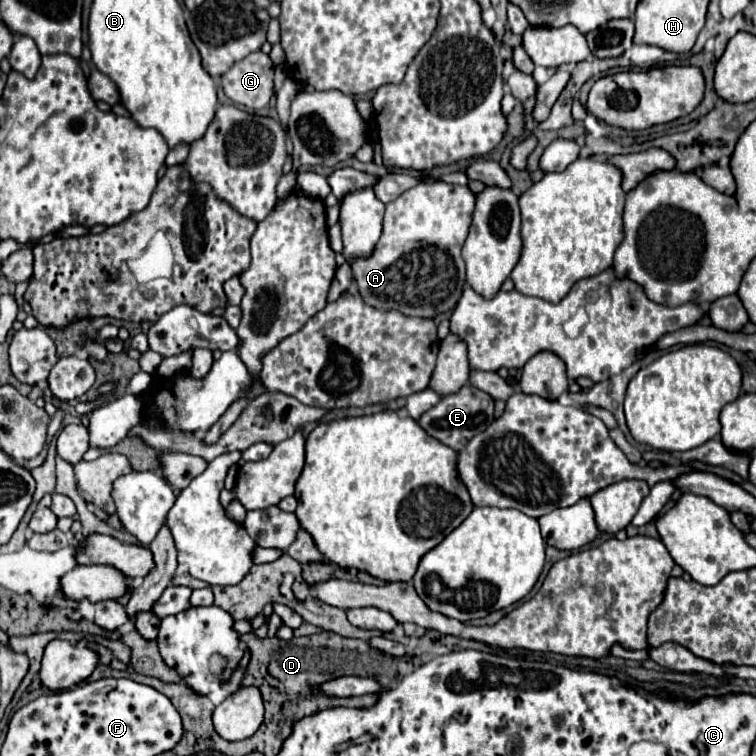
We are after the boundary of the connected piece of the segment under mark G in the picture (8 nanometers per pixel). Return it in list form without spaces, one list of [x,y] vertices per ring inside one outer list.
[[[255,51],[221,75],[221,87],[233,103],[263,109],[273,97],[273,61],[263,51]]]

